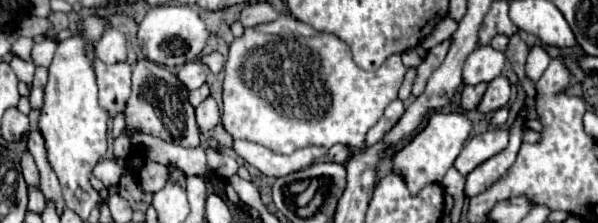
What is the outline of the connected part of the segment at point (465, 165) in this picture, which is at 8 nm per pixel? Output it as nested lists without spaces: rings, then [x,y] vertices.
[[[493,128],[483,134],[478,134],[464,144],[464,148],[462,148],[460,156],[456,158],[454,166],[462,174],[470,174],[476,166],[501,152],[508,141],[509,132],[506,132],[506,129]]]

